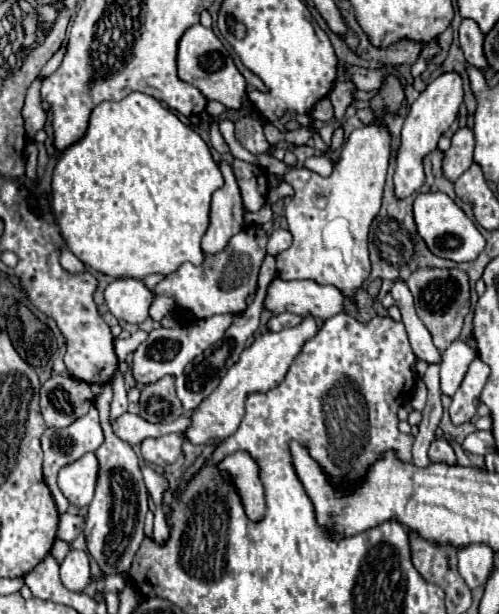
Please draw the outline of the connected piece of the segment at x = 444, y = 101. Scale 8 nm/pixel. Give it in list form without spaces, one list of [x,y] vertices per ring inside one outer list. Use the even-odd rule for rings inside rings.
[[[444,72],[436,80],[432,80],[426,90],[416,98],[416,102],[410,106],[410,112],[406,116],[402,136],[400,136],[400,150],[396,158],[396,172],[394,172],[394,186],[396,196],[404,198],[416,192],[424,184],[424,168],[422,158],[436,150],[438,138],[450,128],[450,124],[458,116],[458,108],[464,100],[464,82],[462,76],[456,72]]]

